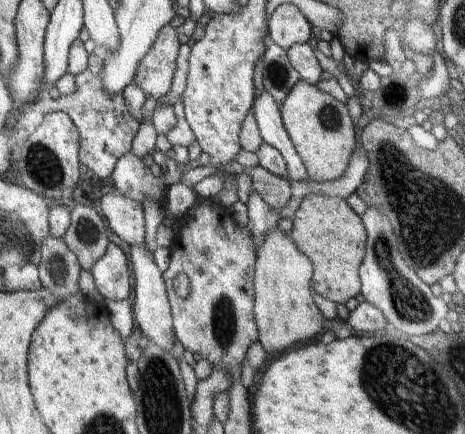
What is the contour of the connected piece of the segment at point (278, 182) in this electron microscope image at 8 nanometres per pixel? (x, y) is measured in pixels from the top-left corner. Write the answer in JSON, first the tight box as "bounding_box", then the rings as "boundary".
{"bounding_box":[245,166,293,212],"boundary":[[[263,166],[245,168],[245,173],[251,177],[254,190],[274,212],[280,212],[289,203],[293,188],[289,179],[273,175]]]}

